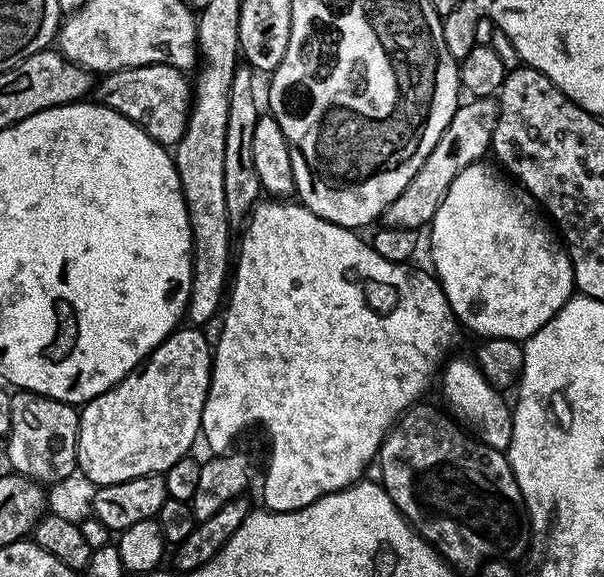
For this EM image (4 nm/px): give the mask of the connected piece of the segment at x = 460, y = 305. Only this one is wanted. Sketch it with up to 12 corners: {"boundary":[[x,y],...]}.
{"boundary":[[466,166],[430,225],[463,327],[523,342],[574,294],[536,199]]}

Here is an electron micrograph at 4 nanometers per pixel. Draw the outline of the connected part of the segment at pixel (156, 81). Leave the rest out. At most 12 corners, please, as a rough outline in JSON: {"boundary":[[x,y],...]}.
{"boundary":[[151,64],[99,77],[94,96],[159,144],[188,125],[183,71]]}

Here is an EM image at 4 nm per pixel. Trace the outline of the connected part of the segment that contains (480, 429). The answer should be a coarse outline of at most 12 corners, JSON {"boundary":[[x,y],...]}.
{"boundary":[[475,359],[443,365],[438,388],[465,432],[507,453],[512,408]]}

